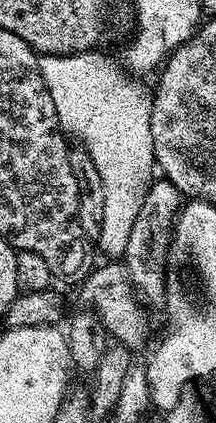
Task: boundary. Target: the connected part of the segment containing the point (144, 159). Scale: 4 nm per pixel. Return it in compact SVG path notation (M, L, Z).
M86 52L66 56L63 54L42 54L37 59L39 72L43 72L43 80L51 92L51 100L55 100L55 112L59 116L62 131L70 139L78 138L80 145L95 160L95 168L103 179L103 224L99 228L99 236L95 240L109 260L121 260L127 249L131 228L134 227L140 206L144 203L147 187L155 178L153 145L151 144L151 104L150 91L136 77L130 76L120 65L108 62L101 52Z

